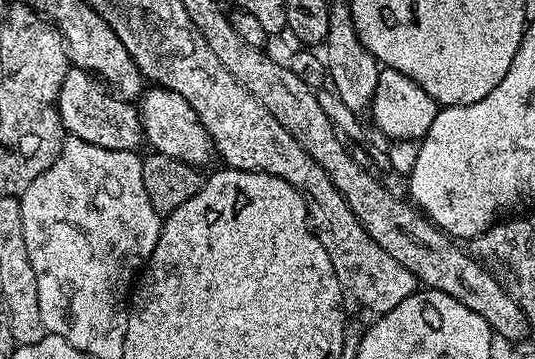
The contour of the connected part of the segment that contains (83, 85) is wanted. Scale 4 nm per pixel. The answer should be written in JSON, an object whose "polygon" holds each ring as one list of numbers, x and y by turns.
{"polygon":[[71,66,64,74,64,82,58,95,58,113,62,119,62,127,73,139,83,140,92,146,104,146,108,150,125,152,143,147,142,117,139,109,134,107,131,101,111,94,82,68]]}

